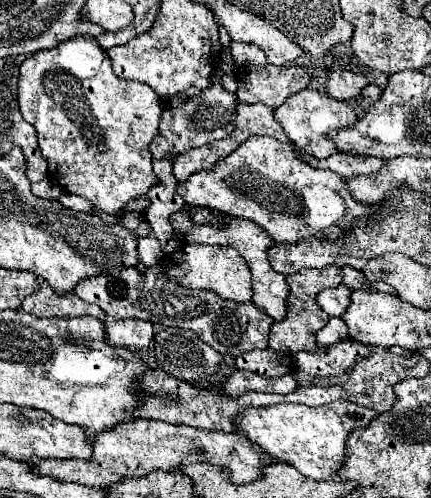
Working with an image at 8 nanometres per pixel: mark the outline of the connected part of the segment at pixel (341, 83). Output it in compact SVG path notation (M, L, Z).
M331 68L327 81L327 95L340 101L358 98L361 90L368 84L369 82L364 75Z

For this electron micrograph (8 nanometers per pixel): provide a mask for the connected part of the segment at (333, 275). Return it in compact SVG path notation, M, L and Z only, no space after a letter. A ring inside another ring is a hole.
M331 265L329 269L301 269L301 273L293 273L287 277L289 296L287 299L287 315L280 322L274 322L269 337L269 347L277 349L277 353L297 353L297 351L315 351L315 333L327 325L329 317L315 303L315 295L325 287L337 287L341 283L341 267Z

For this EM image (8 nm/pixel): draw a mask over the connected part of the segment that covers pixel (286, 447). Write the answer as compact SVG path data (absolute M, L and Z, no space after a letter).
M333 401L321 407L307 407L303 403L281 403L265 409L245 409L237 417L237 433L245 433L249 441L261 445L265 453L277 461L293 465L305 477L317 481L333 481L335 471L345 461L345 439L355 427L367 427L377 417L377 411L361 407L351 401Z

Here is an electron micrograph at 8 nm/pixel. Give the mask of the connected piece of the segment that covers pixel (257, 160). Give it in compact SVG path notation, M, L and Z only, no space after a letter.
M253 135L243 141L229 157L223 157L213 169L193 173L177 185L177 193L189 205L207 205L229 217L249 219L261 225L273 241L297 243L307 237L337 239L359 221L379 219L381 211L351 199L343 179L329 169L315 169L299 159L293 145L273 137Z

